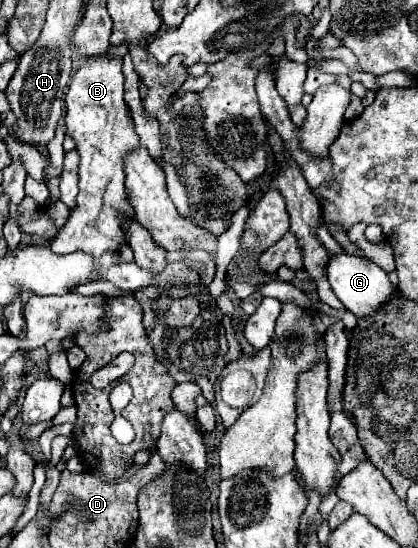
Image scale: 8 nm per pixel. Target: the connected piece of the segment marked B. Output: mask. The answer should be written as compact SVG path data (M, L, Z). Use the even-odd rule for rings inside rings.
M103 56L89 58L71 78L65 94L65 124L67 134L75 140L75 150L79 152L79 194L69 220L51 242L55 254L71 254L77 250L87 254L119 254L119 248L127 244L123 222L133 220L135 210L125 192L123 156L139 146L139 136L123 100L123 82L121 58L107 60Z

